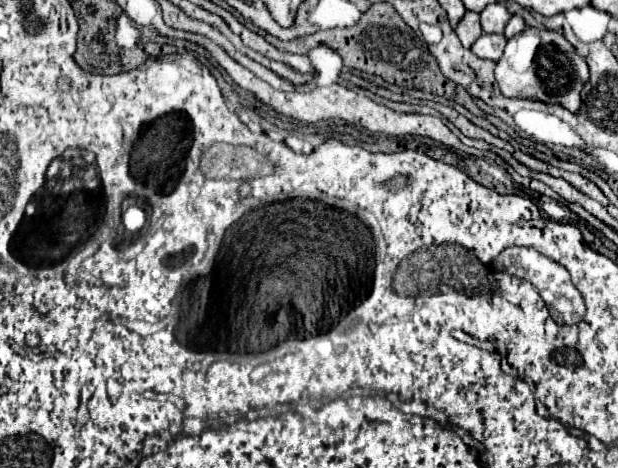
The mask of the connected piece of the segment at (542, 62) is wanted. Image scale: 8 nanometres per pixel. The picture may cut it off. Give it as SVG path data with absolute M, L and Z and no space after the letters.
M527 26L521 34L507 40L503 56L495 68L495 78L507 98L533 98L547 104L561 104L567 110L577 112L581 104L579 94L589 78L589 68L565 36L545 28L539 30Z

